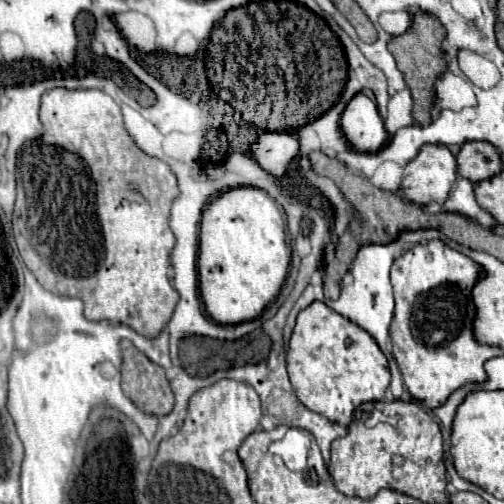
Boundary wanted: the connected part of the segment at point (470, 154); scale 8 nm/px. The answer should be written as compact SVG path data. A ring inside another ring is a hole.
M468 141L460 147L456 157L458 173L472 183L490 179L502 171L502 159L494 145L486 141Z

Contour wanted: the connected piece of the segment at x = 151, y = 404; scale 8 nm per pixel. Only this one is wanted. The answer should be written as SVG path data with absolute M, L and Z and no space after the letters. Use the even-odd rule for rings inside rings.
M122 341L122 391L148 415L162 417L174 407L174 395L168 389L164 369L152 363L130 341Z

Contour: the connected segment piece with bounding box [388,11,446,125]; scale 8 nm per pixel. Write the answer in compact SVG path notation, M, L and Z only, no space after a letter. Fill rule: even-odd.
M418 11L414 15L414 23L410 27L410 31L406 31L404 35L392 37L390 39L390 53L394 55L398 69L402 69L404 77L406 77L406 85L412 91L412 99L414 99L414 119L418 125L430 125L432 123L432 115L430 109L434 105L436 93L434 93L434 83L436 79L446 71L446 59L444 59L444 51L442 51L442 41L446 37L446 29L442 27L442 23L428 13Z

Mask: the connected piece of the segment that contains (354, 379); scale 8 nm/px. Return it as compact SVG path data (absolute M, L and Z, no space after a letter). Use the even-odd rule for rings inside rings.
M314 301L298 313L288 345L288 375L296 397L314 413L348 427L352 413L366 401L382 401L390 385L390 369L376 341L358 325ZM350 341L350 345L348 345Z

